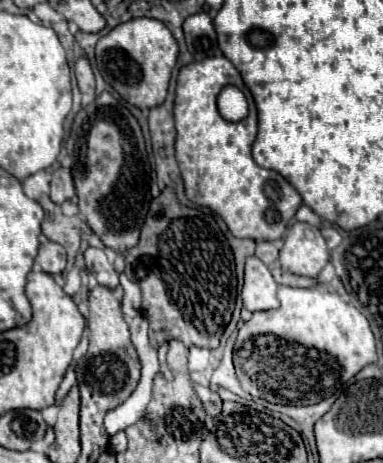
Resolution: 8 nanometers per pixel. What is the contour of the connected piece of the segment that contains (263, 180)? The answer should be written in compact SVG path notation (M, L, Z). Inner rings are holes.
M209 57L203 61L193 61L193 63L183 65L179 71L179 77L177 77L173 115L175 115L175 129L177 129L175 157L177 157L177 163L181 169L187 199L215 211L227 223L229 231L235 237L249 237L255 241L281 239L287 229L287 223L293 219L295 211L301 205L301 195L279 173L263 169L253 161L251 145L257 137L257 111L255 111L253 97L251 97L249 89L245 87L241 75L233 67L233 63L225 57ZM225 85L239 87L249 101L249 115L237 123L223 119L217 111L217 95Z

